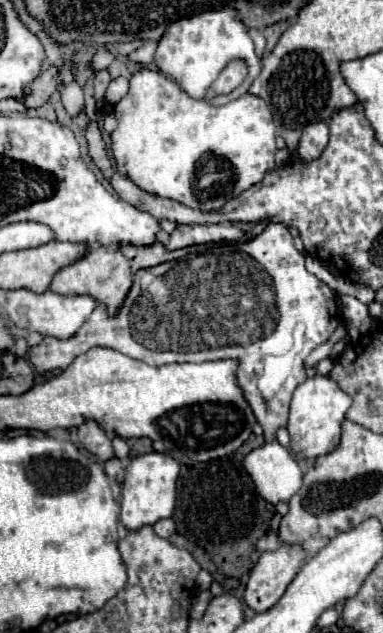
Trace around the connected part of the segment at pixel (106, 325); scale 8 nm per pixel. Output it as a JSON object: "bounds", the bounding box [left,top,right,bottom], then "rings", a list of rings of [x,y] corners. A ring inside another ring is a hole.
{"bounds":[30,223,340,441],"rings":[[[270,223],[256,239],[252,241],[246,241],[242,245],[238,243],[216,243],[216,245],[196,245],[196,247],[190,247],[188,255],[182,257],[182,259],[176,259],[176,261],[168,261],[168,263],[162,263],[162,265],[156,265],[156,267],[150,267],[150,269],[142,269],[140,273],[134,275],[134,285],[130,289],[130,293],[126,295],[126,301],[122,303],[122,307],[110,315],[108,309],[104,305],[98,305],[94,309],[94,313],[90,315],[90,319],[82,325],[82,329],[70,337],[70,339],[56,339],[56,337],[44,337],[42,343],[34,345],[30,349],[30,361],[32,365],[36,367],[36,371],[40,373],[46,373],[46,371],[54,371],[54,369],[66,369],[74,357],[78,357],[80,353],[86,353],[88,349],[92,347],[110,347],[114,351],[120,351],[122,355],[128,355],[132,359],[140,359],[148,365],[166,365],[166,363],[186,363],[186,361],[192,361],[192,363],[202,363],[202,361],[218,361],[218,359],[238,359],[240,361],[240,367],[238,367],[238,383],[244,391],[244,397],[248,399],[258,423],[262,425],[264,429],[264,439],[266,441],[276,441],[276,431],[280,427],[286,427],[288,423],[288,411],[290,411],[290,397],[294,393],[294,389],[300,385],[300,381],[306,379],[306,357],[310,355],[312,349],[316,349],[318,345],[326,343],[330,339],[330,335],[336,331],[336,327],[340,325],[340,319],[338,319],[338,305],[336,305],[336,293],[326,285],[322,283],[318,277],[314,277],[312,273],[306,271],[304,267],[304,259],[306,255],[300,253],[294,243],[292,243],[292,235],[288,233],[286,225],[282,223]],[[286,353],[286,365],[282,369],[282,355]]]}

